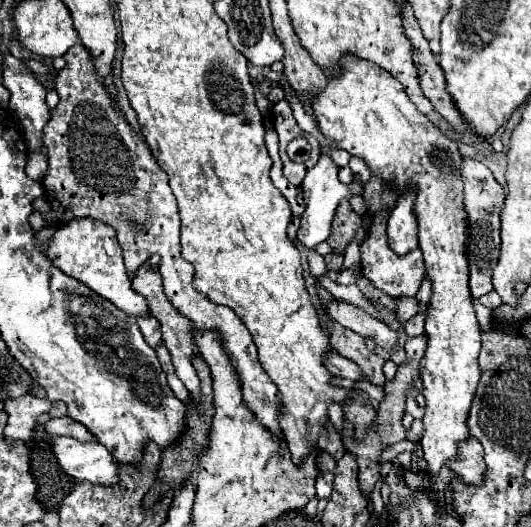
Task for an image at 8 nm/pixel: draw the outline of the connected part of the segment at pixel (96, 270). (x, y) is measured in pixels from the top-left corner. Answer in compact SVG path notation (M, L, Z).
M94 218L70 220L54 232L54 236L48 244L46 256L52 260L52 264L56 268L60 268L68 276L84 282L90 290L94 290L102 298L110 300L112 304L116 304L126 316L140 318L140 316L150 314L148 302L144 300L144 296L140 296L138 292L132 292L130 278L126 276L126 268L124 268L122 248L118 244L116 230L112 226L108 226L100 220L94 220Z

